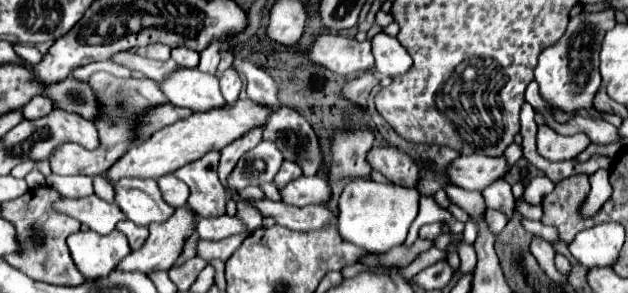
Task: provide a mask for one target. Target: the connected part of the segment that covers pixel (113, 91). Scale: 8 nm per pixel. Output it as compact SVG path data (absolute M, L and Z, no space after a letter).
M96 72L90 76L90 84L102 104L102 116L96 120L96 128L100 132L100 148L86 150L76 144L62 144L58 146L50 156L50 168L58 176L72 176L72 174L84 174L84 176L96 176L104 174L120 156L126 154L126 150L132 146L132 130L136 124L136 116L150 110L152 106L158 106L164 100L160 86L154 80L138 80L138 78L114 78L108 72Z

